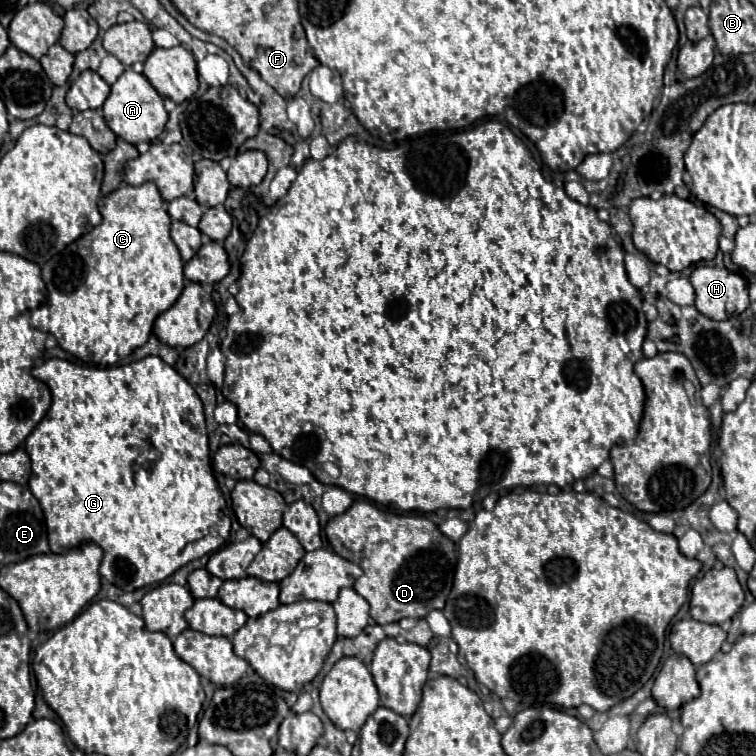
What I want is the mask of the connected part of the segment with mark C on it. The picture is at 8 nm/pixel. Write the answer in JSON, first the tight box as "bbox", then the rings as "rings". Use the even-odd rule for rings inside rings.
{"bbox":[30,181,184,365],"rings":[[[148,181],[138,187],[124,183],[114,193],[102,197],[98,209],[102,213],[102,223],[42,265],[42,279],[48,294],[40,307],[30,311],[30,327],[46,333],[47,338],[56,337],[64,351],[82,361],[114,365],[142,347],[152,333],[156,317],[174,305],[184,289],[184,263],[178,247],[170,239],[170,215],[154,183]]]}

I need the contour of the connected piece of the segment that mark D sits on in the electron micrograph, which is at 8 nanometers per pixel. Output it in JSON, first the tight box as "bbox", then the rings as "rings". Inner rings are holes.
{"bbox":[324,499,456,625],"rings":[[[358,499],[352,503],[348,511],[332,517],[324,533],[340,557],[346,557],[348,561],[354,561],[362,567],[364,575],[358,577],[358,581],[354,583],[354,591],[368,601],[370,617],[378,625],[394,623],[404,617],[422,619],[432,609],[444,609],[446,597],[454,581],[456,545],[446,535],[438,535],[438,527],[430,519],[422,515],[396,515],[390,511],[380,511],[370,501]]]}

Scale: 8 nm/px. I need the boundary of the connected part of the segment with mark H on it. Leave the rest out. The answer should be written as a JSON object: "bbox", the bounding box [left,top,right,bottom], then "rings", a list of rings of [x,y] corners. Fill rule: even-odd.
{"bbox":[690,267,748,321],"rings":[[[696,267],[690,275],[696,291],[696,309],[716,321],[738,317],[748,305],[748,283],[724,267]]]}

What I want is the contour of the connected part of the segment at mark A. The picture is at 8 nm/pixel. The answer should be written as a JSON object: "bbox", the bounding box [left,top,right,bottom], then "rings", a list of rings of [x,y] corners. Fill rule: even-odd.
{"bbox":[102,67,168,145],"rings":[[[130,67],[112,85],[108,99],[102,105],[102,113],[104,113],[108,127],[118,137],[122,137],[124,141],[128,141],[132,145],[138,145],[142,141],[146,141],[146,143],[154,141],[164,131],[164,125],[168,121],[168,113],[164,109],[164,99],[158,95],[158,91],[150,85],[150,81],[142,73],[136,73]]]}

